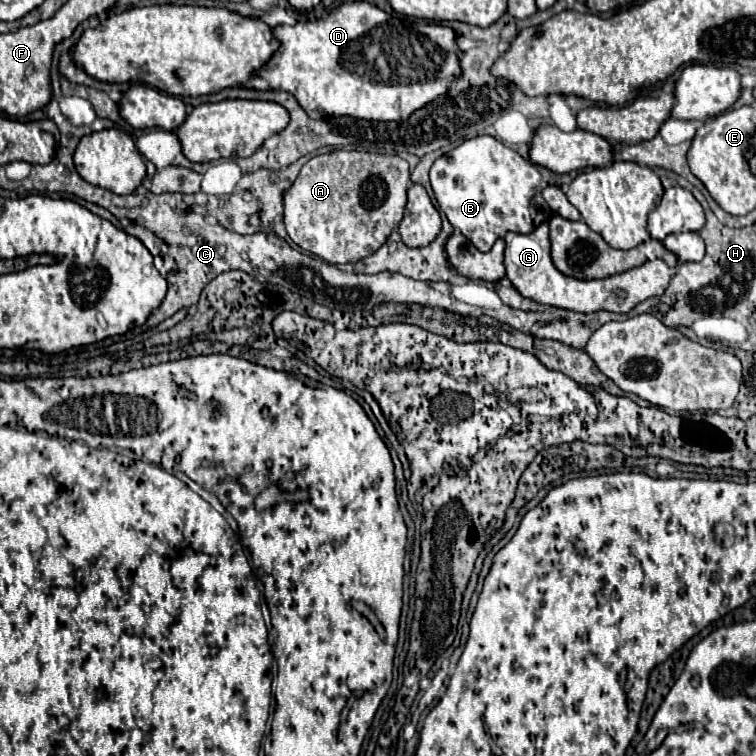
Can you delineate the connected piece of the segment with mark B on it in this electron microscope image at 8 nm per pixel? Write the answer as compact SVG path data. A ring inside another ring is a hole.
M477 136L477 138L465 140L455 150L437 158L431 166L431 188L447 220L453 224L453 228L459 228L461 234L479 252L489 252L495 240L503 238L507 232L529 234L531 230L535 230L541 222L545 222L551 216L545 200L541 198L543 188L541 188L541 174L537 166L521 158L515 150L507 148L493 136Z

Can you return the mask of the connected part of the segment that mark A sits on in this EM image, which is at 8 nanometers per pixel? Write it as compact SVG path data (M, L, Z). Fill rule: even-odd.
M335 150L311 158L299 172L293 186L285 192L285 228L289 238L303 250L327 260L329 264L359 262L379 250L395 226L399 226L407 202L409 164L399 156Z

